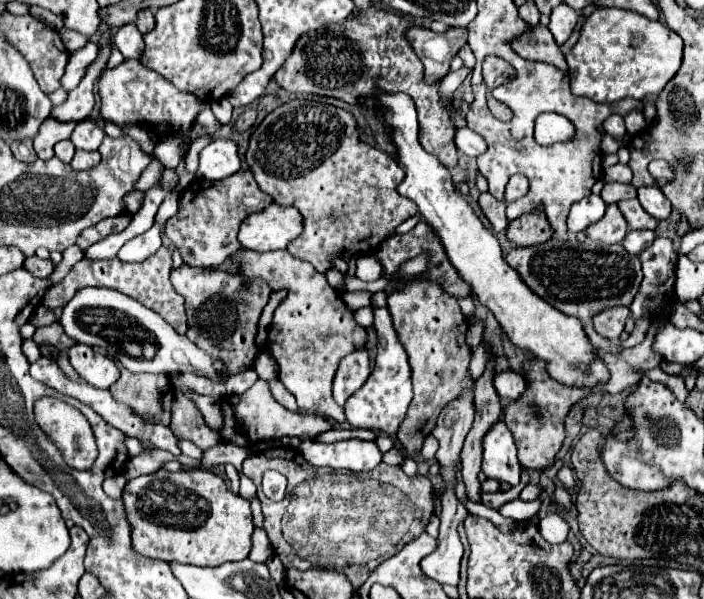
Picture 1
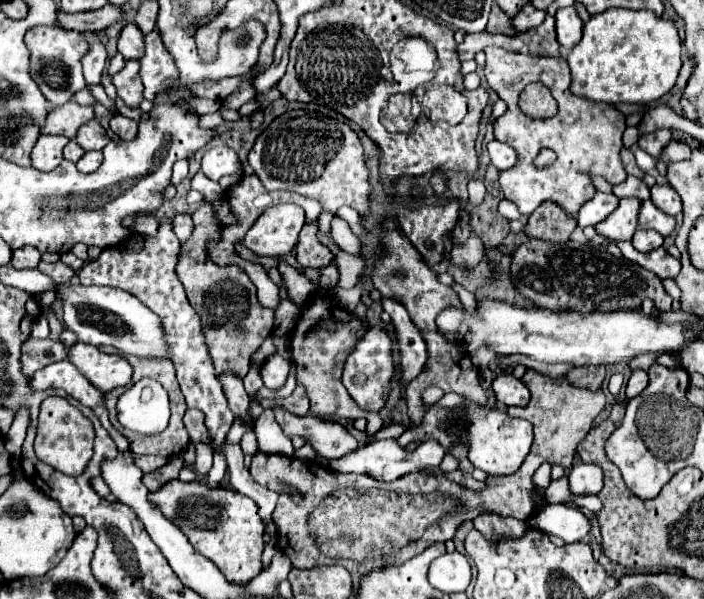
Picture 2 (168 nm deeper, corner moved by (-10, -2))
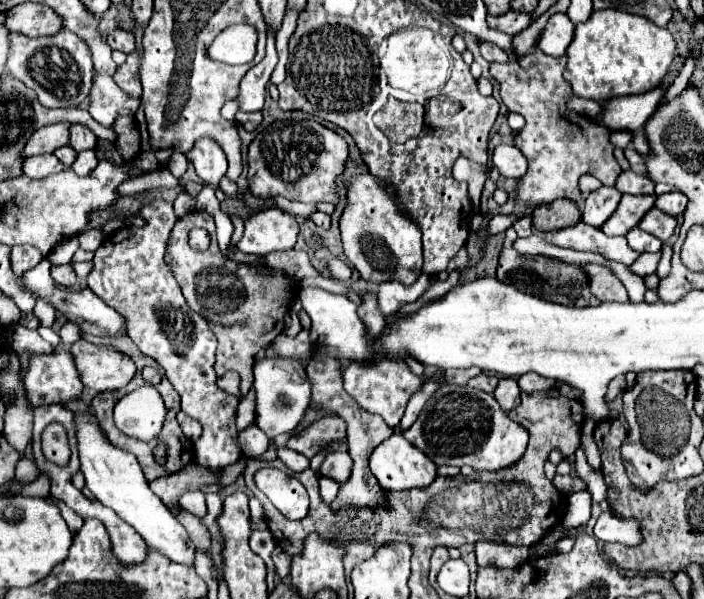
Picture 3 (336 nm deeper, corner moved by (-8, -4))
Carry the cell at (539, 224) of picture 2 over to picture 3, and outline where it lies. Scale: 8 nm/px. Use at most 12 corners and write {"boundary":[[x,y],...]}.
{"boundary":[[570,199],[536,207],[532,227],[552,233],[580,221]]}

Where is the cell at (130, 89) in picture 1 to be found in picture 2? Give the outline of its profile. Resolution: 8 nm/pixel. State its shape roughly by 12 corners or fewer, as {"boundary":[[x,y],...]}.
{"boundary":[[126,61],[112,77],[118,97],[128,107],[142,101],[138,61]]}

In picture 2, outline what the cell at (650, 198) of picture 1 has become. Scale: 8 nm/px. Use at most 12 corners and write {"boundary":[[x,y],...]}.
{"boundary":[[654,185],[652,203],[668,215],[682,211],[682,199],[670,185]]}

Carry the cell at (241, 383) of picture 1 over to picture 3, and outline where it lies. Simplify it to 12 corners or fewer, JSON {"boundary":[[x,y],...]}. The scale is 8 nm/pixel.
{"boundary":[[254,387],[238,405],[238,429],[250,423],[256,409]]}

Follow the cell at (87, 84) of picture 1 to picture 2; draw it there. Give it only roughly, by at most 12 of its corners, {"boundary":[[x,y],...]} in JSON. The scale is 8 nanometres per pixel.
{"boundary":[[74,101],[46,117],[44,135],[74,139],[80,125],[94,119],[92,107]]}

